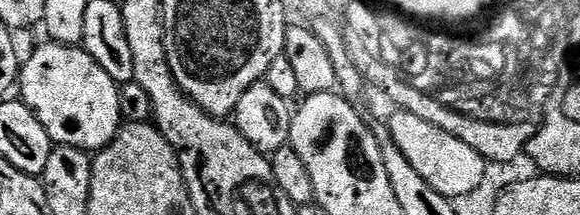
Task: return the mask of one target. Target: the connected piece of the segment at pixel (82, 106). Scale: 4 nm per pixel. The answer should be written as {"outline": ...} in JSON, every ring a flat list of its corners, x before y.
{"outline":[[50,40,44,41,44,46,39,46,31,55,26,55,25,61,22,63,19,71,19,81,17,83,18,97,27,107,34,112,37,120,41,120,41,128,45,128,45,132,49,132,52,143,55,146,72,146,78,150,88,152,98,152,104,150,117,135,119,135,119,127,121,125,121,104,119,103,119,86,111,79,109,72,105,72,105,68,101,68,101,64,97,64,97,60,93,60,93,56,89,56,89,52,84,50,82,45,78,46,62,46,59,42]]}

